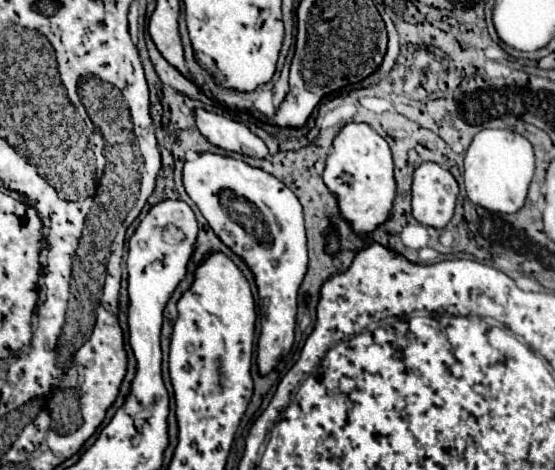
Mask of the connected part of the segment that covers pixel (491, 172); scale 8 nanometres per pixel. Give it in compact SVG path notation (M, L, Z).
M484 129L480 131L464 159L464 185L470 201L476 205L498 211L498 213L516 213L524 201L534 175L534 151L526 137L510 129Z

